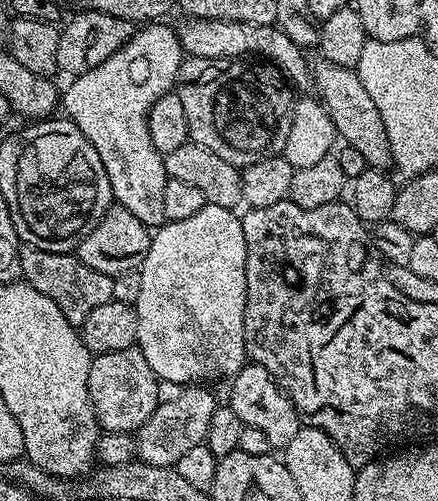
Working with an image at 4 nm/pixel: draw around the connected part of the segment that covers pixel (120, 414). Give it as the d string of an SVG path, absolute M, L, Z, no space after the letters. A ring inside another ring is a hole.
M136 346L96 353L89 362L87 390L98 429L136 434L157 409L157 382L157 375L147 366L147 358L143 358Z

